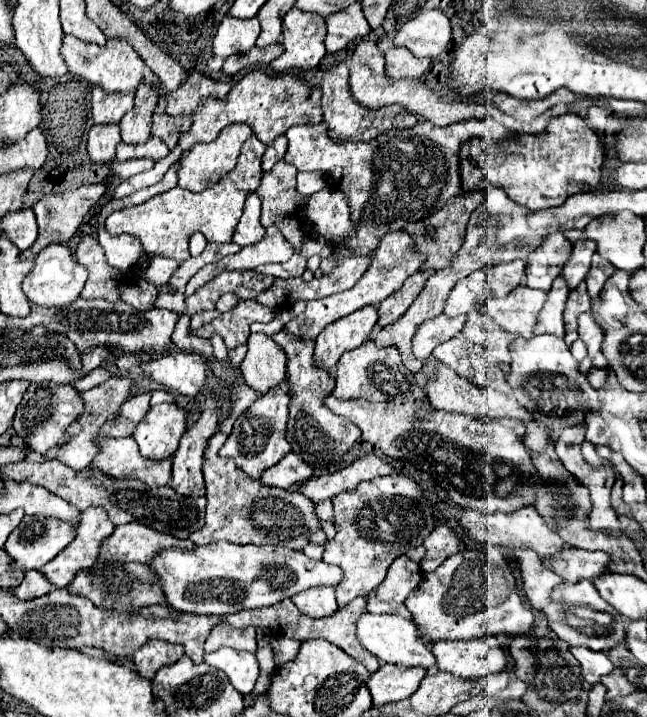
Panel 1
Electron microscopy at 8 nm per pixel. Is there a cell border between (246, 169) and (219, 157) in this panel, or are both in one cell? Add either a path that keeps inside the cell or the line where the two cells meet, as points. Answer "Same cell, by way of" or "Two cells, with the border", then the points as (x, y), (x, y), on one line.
Two cells, with the border (177, 186), (193, 192), (204, 191), (204, 189), (215, 186), (224, 175), (227, 175), (236, 168), (243, 144), (252, 135), (255, 135)

